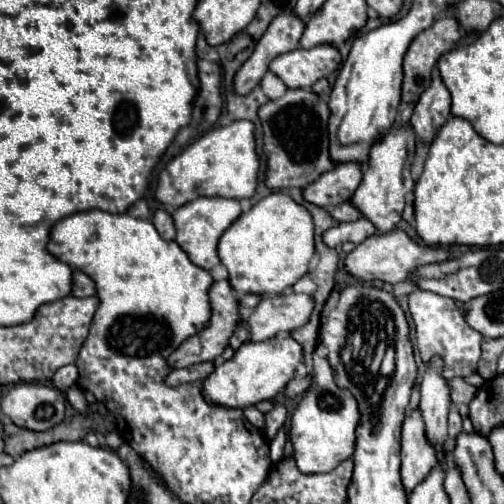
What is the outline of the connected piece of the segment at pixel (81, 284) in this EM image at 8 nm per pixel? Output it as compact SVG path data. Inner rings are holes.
M74 270L74 286L72 286L72 296L84 298L84 296L94 296L96 294L96 286L94 280L88 278L84 272Z

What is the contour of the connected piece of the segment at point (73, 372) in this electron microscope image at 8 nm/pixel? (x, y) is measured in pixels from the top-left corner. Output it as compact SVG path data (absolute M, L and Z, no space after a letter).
M68 364L68 366L62 366L60 370L56 370L56 374L54 374L54 378L52 378L52 384L58 388L58 390L62 390L62 392L66 392L70 386L74 386L78 382L78 368L74 366L74 364Z

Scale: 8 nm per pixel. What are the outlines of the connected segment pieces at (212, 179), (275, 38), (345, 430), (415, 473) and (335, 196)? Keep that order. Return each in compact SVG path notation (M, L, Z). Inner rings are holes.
M236 120L226 126L217 126L202 134L189 144L168 166L160 172L160 182L156 188L156 198L172 208L180 208L192 202L198 196L219 196L222 198L250 198L258 186L258 170L260 158L256 154L256 140L254 140L254 124L250 120Z
M278 14L270 22L264 36L256 42L252 56L236 72L234 78L236 94L248 94L254 86L258 86L270 62L276 56L298 48L302 32L304 32L304 22L296 14Z
M314 358L314 374L304 398L296 406L290 418L290 442L292 442L292 456L302 474L318 474L318 472L332 472L340 462L352 458L354 454L354 432L360 422L360 412L354 396L338 388L334 382L332 368L326 358Z
M420 408L412 410L402 426L402 484L410 492L436 466L436 448L426 436Z
M358 162L338 164L334 170L324 172L316 182L304 188L304 198L320 208L332 210L342 202L348 202L362 182L362 166ZM358 176L358 184L356 184Z

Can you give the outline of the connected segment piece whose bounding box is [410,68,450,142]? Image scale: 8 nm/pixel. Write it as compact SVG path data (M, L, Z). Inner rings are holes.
M434 68L432 84L420 96L410 124L422 142L432 142L438 126L442 126L448 120L448 116L450 116L450 92L446 90L438 68Z

